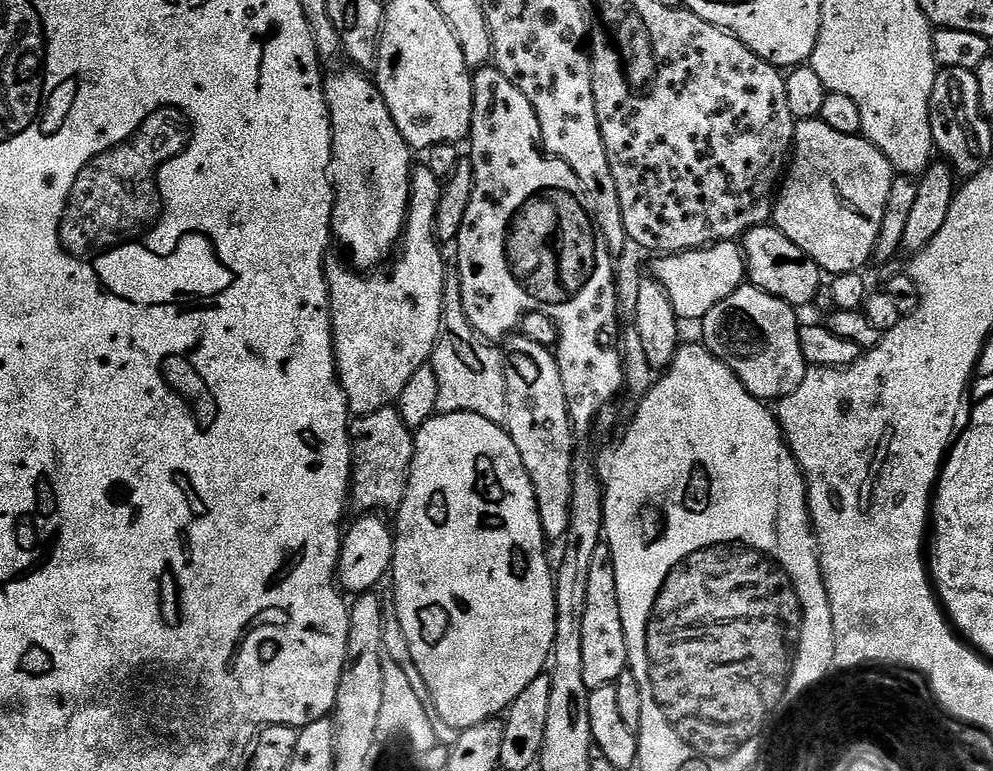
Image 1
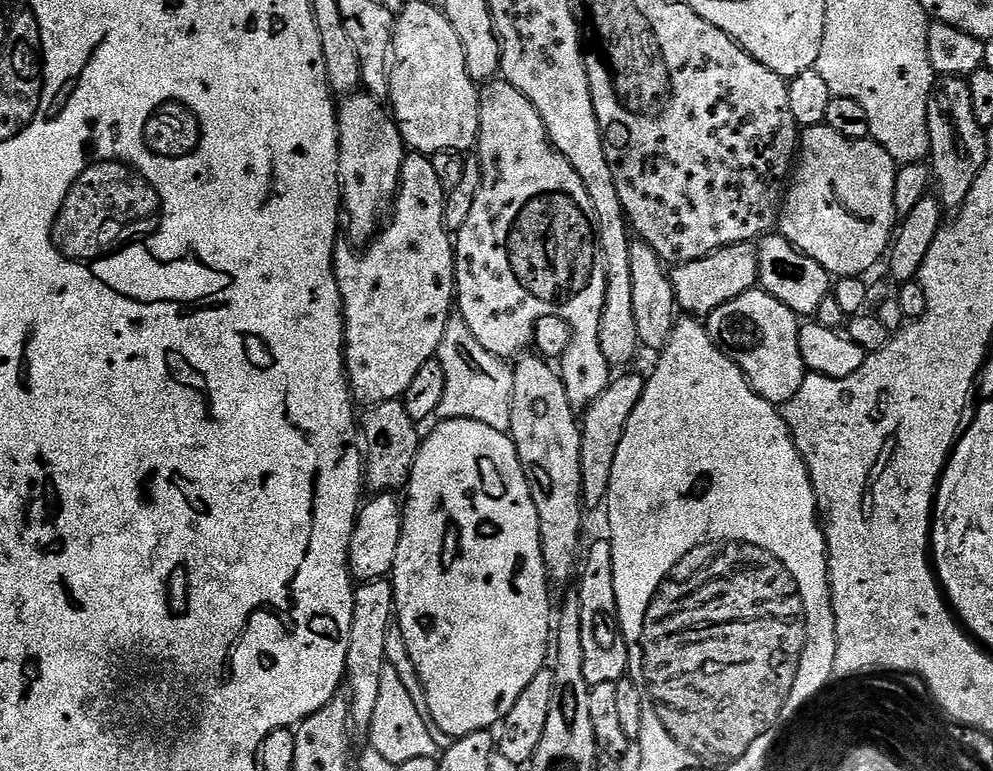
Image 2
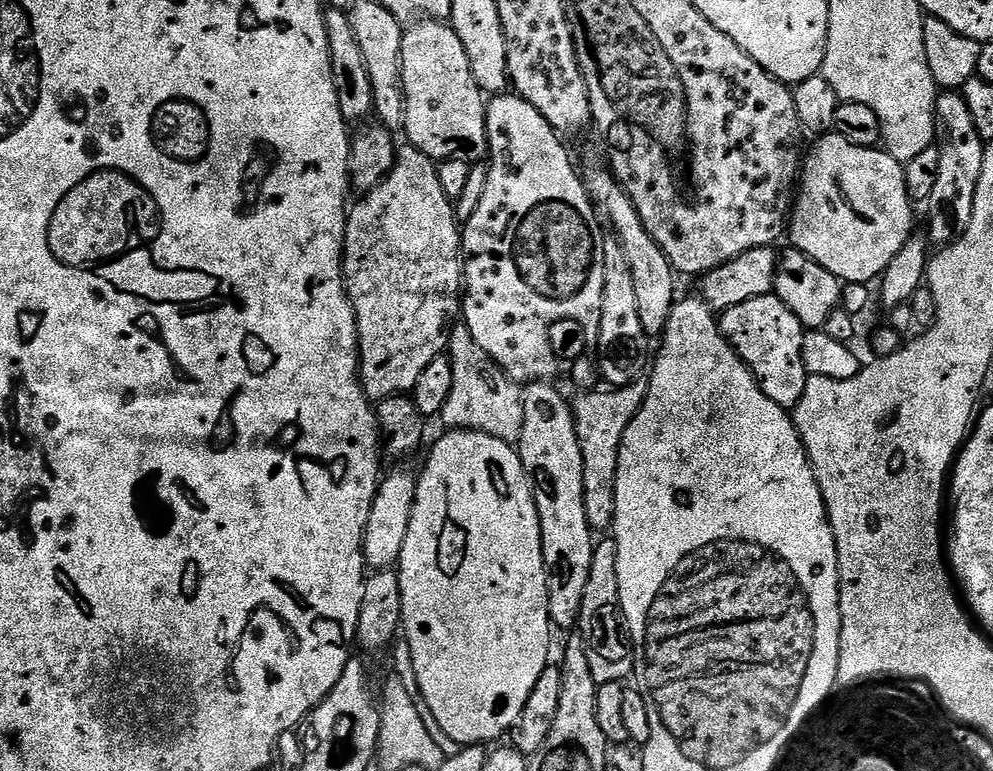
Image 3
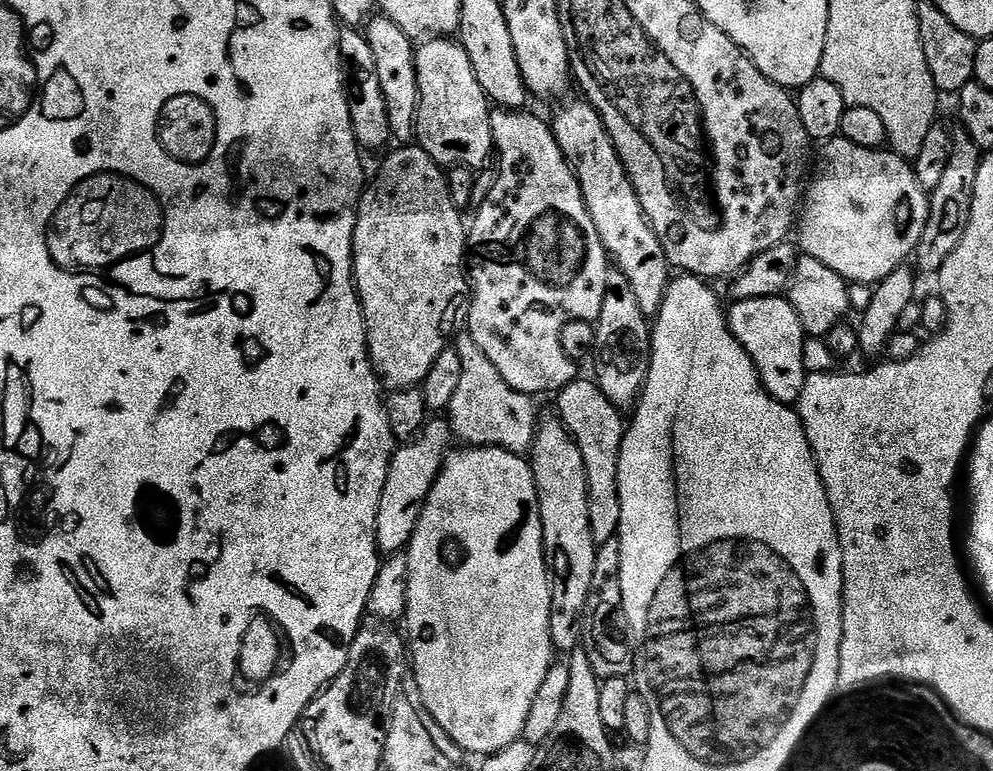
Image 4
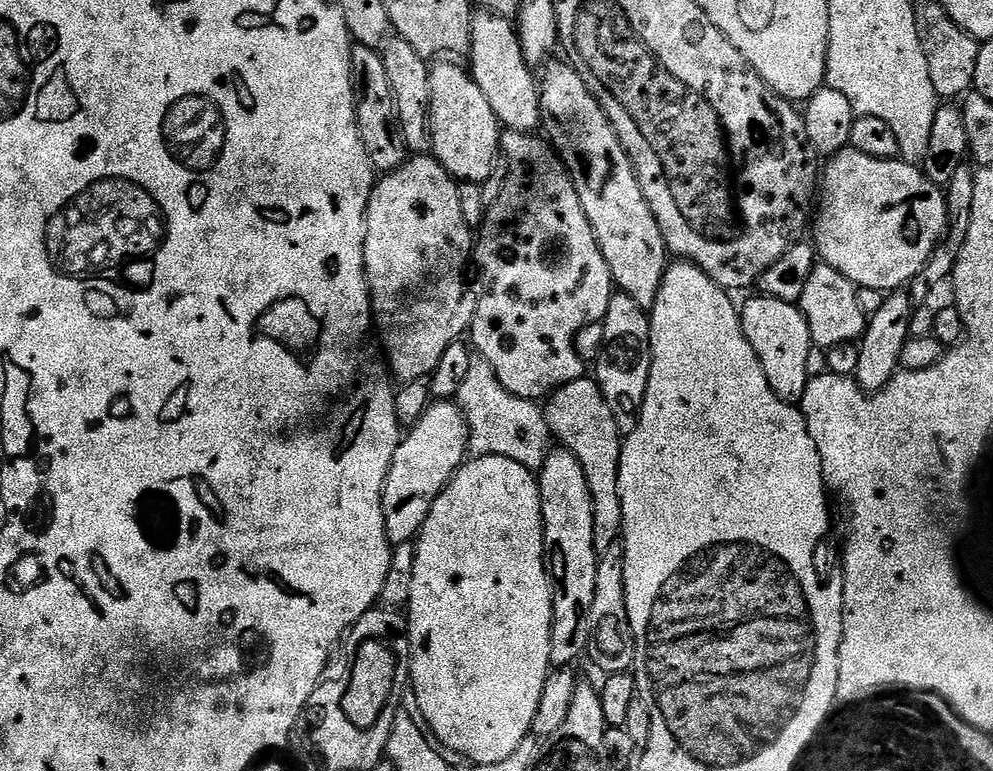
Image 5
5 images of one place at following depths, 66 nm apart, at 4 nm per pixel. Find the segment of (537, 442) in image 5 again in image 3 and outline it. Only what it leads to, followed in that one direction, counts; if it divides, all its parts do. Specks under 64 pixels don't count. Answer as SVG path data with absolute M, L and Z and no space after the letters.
M463 326L451 329L446 355L454 366L454 387L446 406L442 406L438 420L448 430L469 428L485 432L499 440L519 441L522 434L522 392L507 374L474 342L474 334Z

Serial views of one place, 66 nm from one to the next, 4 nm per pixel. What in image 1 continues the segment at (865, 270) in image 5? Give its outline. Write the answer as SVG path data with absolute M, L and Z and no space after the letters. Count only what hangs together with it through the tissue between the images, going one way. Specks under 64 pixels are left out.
M818 118L814 120L797 120L794 138L792 139L790 163L787 165L782 177L782 183L774 196L771 223L782 234L786 234L786 238L790 238L790 242L794 242L794 246L798 246L798 250L805 252L825 273L860 272L863 269L863 264L867 260L871 261L873 259L872 251L878 242L878 234L882 226L882 214L886 210L886 202L890 198L890 186L893 179L894 169L892 163L885 158L882 150L875 148L869 140L864 139L863 135L838 134L838 130L834 130L831 126L826 126L826 122L822 122Z

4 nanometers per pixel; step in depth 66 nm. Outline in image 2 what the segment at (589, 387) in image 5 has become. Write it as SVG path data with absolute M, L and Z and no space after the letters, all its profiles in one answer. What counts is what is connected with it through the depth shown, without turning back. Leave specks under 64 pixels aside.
M632 372L609 383L608 388L588 408L583 409L580 424L580 495L585 509L605 503L610 490L610 470L614 470L614 454L618 454L618 442L630 422L630 414L644 393L645 377Z

